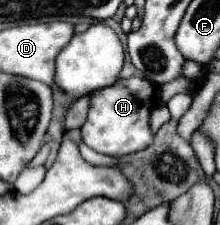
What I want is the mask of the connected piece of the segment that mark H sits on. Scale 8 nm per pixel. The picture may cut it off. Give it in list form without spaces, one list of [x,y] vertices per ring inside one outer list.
[[[137,77],[120,79],[113,86],[93,92],[89,116],[81,126],[81,138],[95,152],[109,156],[125,156],[131,152],[139,152],[139,148],[147,148],[147,144],[151,144],[153,140],[153,134],[149,130],[151,108],[153,88],[149,86],[147,79]]]

